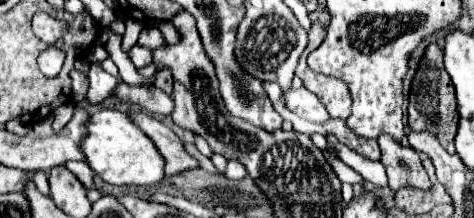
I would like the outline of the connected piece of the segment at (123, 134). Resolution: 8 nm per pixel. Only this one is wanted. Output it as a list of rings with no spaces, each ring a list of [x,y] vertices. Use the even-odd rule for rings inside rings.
[[[109,108],[99,110],[89,118],[87,128],[89,134],[81,142],[81,150],[91,170],[105,182],[117,186],[153,186],[165,178],[163,156],[157,152],[153,140],[149,140],[141,128],[135,128],[133,120],[129,120],[129,114]]]

